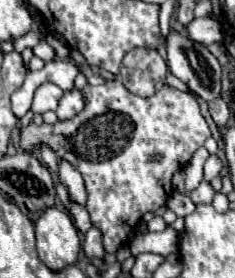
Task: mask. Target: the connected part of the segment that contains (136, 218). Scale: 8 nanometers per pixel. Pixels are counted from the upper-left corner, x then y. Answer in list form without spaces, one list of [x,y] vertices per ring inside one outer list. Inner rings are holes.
[[[107,80],[101,86],[87,84],[83,88],[85,108],[73,120],[57,122],[57,124],[41,124],[31,122],[29,126],[21,126],[19,132],[19,148],[27,152],[37,152],[43,146],[49,146],[57,158],[67,160],[77,168],[85,180],[87,188],[87,212],[95,228],[103,234],[103,248],[107,254],[115,254],[123,244],[127,244],[143,214],[161,208],[173,192],[171,178],[177,170],[181,170],[193,156],[193,152],[203,146],[207,136],[211,136],[205,118],[199,112],[197,100],[189,92],[175,90],[171,86],[163,86],[149,98],[141,98],[131,94],[119,80]]]

